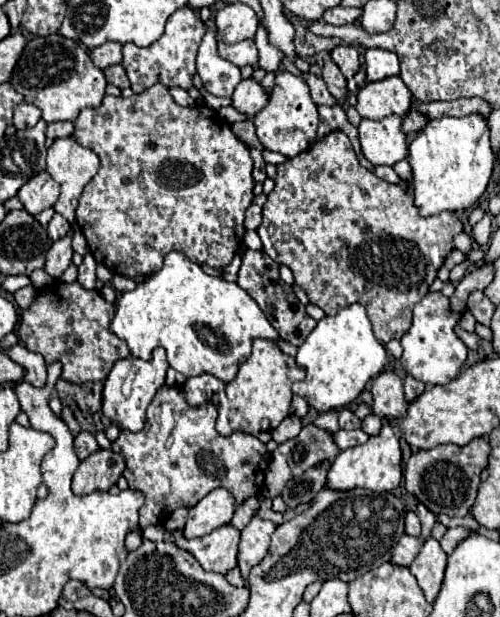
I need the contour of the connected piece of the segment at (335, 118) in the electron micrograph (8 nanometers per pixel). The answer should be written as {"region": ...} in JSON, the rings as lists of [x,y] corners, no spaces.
{"region":[[[335,105],[335,107],[319,107],[319,131],[317,131],[317,139],[333,133],[333,131],[341,131],[345,133],[351,143],[353,143],[353,149],[357,153],[357,159],[363,167],[367,167],[369,171],[373,171],[373,163],[365,159],[365,155],[361,153],[361,145],[359,145],[359,137],[357,137],[357,129],[347,121],[347,115],[345,111]]]}

